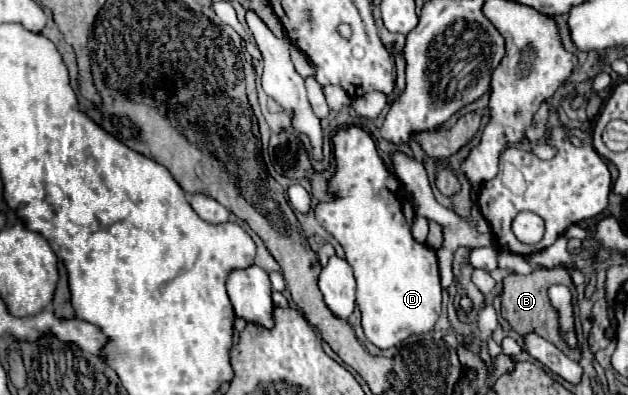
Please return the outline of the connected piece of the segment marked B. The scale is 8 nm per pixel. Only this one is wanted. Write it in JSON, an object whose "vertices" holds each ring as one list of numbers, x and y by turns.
{"vertices":[[535,268,531,274,521,276,521,274,509,274,503,280,503,294,501,294,501,314,503,318,511,324,511,328,523,336,527,332,535,332,543,336,545,340,553,342,557,348,561,348,569,358,579,360,579,350,571,350,561,336,559,328,559,312,551,306,551,300,547,296,547,288,553,284,563,284,567,288,573,288,573,282,567,274,565,268]]}

